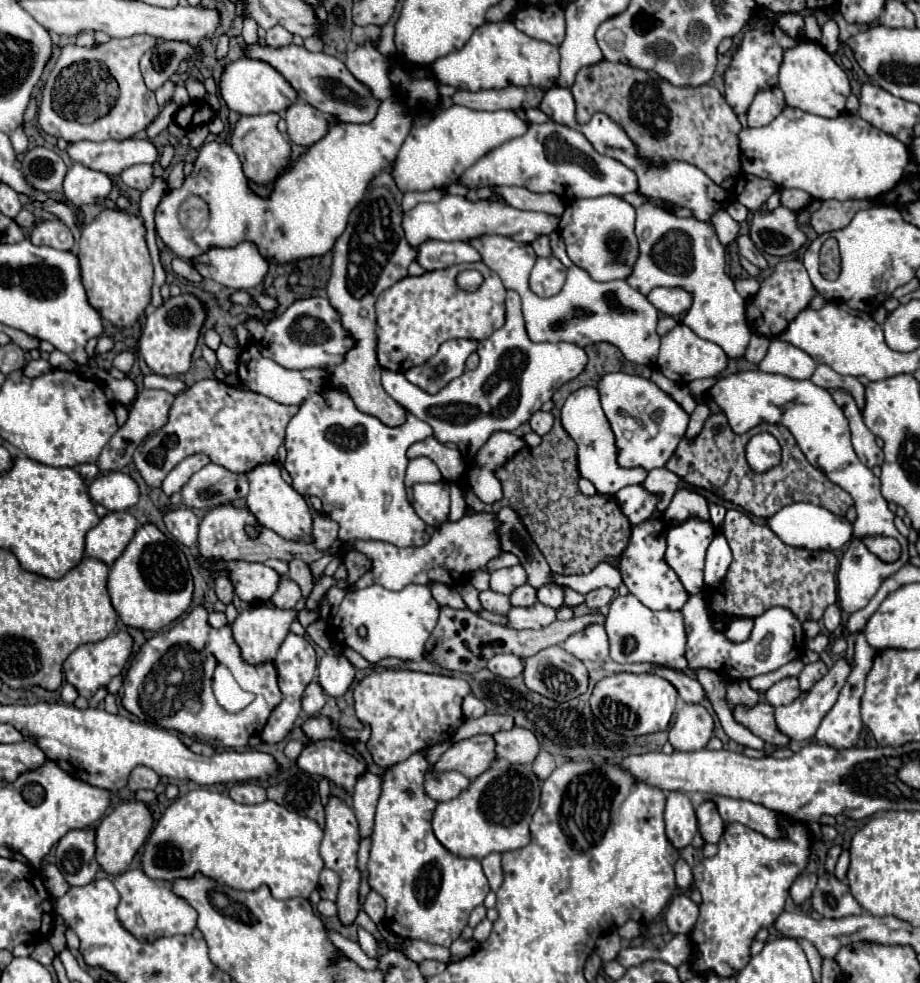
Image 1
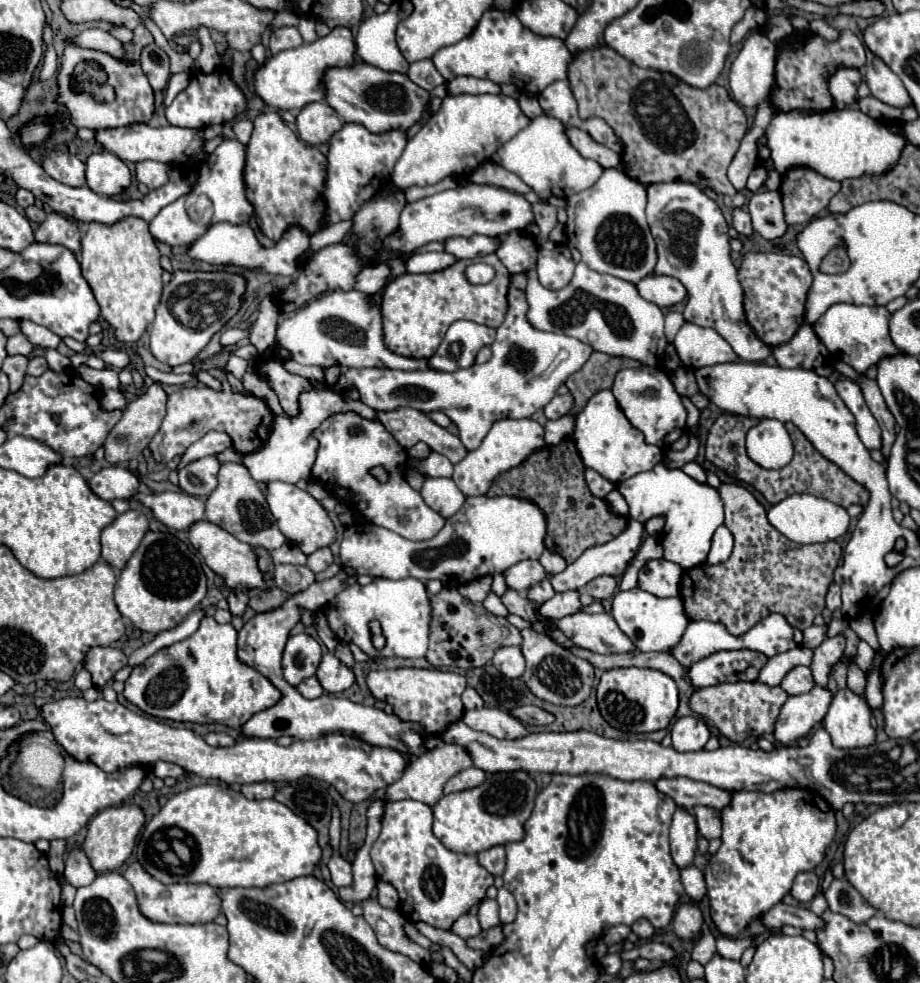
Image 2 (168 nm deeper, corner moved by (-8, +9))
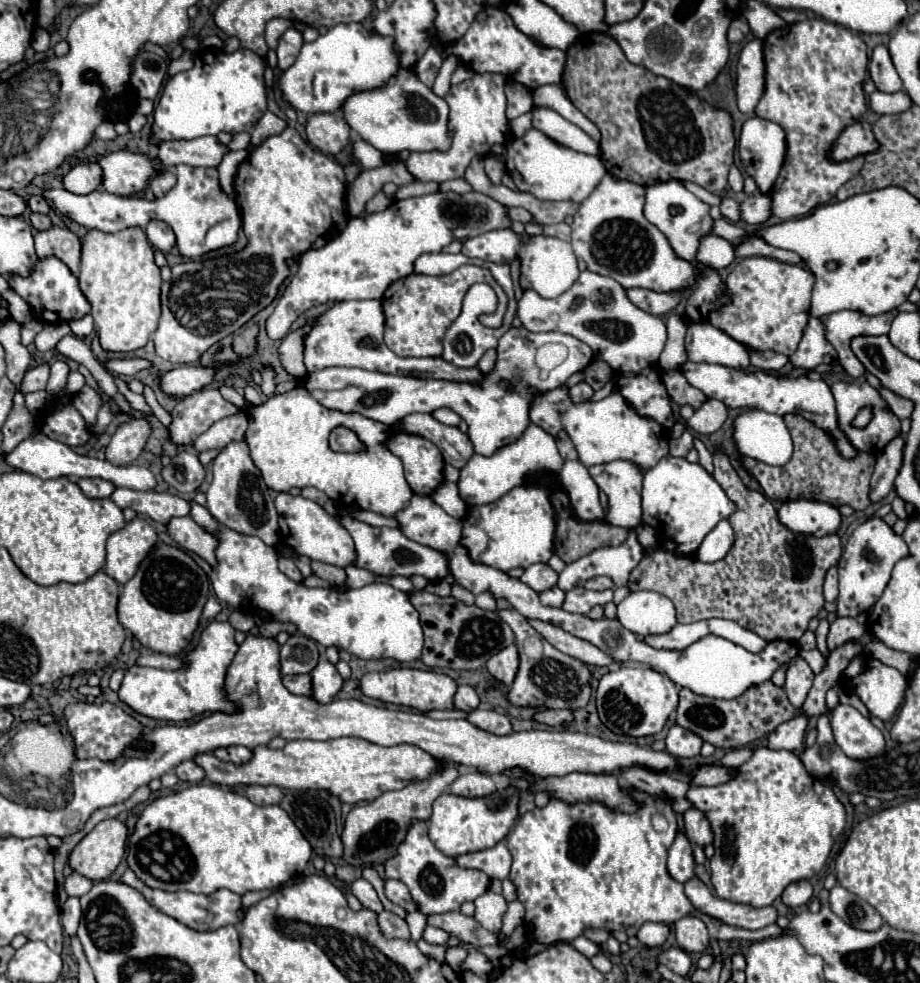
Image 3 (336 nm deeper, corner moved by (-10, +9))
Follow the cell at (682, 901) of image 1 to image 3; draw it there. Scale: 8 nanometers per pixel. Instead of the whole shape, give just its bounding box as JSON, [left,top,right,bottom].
[674,916,710,954]

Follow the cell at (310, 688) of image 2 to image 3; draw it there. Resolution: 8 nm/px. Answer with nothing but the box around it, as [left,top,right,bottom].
[282,674,312,696]

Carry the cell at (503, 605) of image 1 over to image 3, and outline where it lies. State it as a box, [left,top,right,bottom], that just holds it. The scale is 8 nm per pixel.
[530,620,614,666]

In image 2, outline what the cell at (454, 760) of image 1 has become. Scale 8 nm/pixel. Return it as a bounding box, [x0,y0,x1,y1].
[384,744,472,806]

